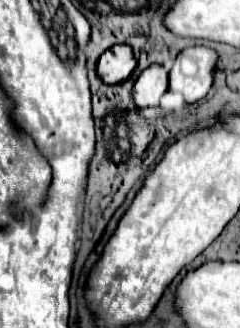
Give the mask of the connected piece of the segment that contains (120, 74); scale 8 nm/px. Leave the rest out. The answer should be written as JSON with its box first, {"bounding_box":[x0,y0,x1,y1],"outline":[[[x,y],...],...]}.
{"bounding_box":[98,45,138,85],"outline":[[[114,45],[102,53],[98,61],[98,75],[106,85],[116,85],[132,75],[136,63],[138,61],[130,45]]]}

